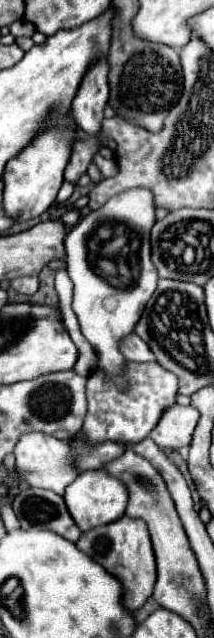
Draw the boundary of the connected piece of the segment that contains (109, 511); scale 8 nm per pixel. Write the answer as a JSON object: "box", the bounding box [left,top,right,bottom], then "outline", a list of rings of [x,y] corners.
{"box":[64,471,128,531],"outline":[[[82,471],[76,481],[72,481],[68,487],[66,487],[66,493],[64,493],[64,501],[66,501],[66,507],[74,519],[74,523],[78,523],[80,531],[90,531],[94,527],[100,527],[100,525],[108,525],[116,519],[120,519],[124,515],[124,509],[126,509],[126,503],[128,503],[128,491],[126,491],[126,485],[120,483],[118,479],[106,475],[106,471]]]}

